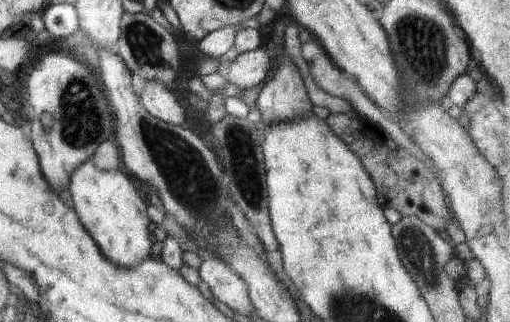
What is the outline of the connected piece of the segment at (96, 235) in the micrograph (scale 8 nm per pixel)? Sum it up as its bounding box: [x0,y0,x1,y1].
[69,159,153,267]

